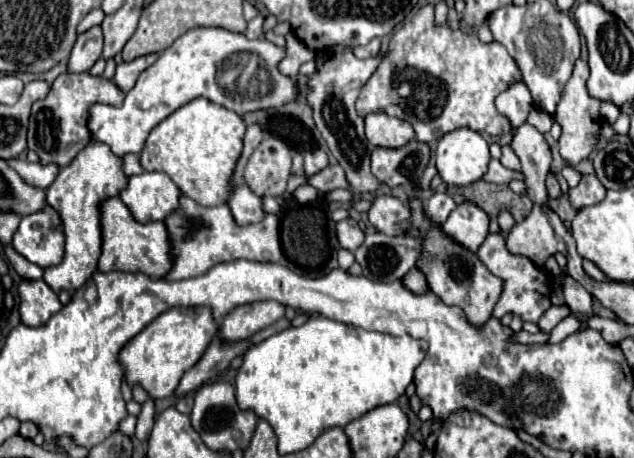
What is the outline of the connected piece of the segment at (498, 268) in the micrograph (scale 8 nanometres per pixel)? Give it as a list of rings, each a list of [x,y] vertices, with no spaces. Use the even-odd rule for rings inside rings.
[[[490,234],[486,236],[484,244],[476,252],[476,256],[482,260],[482,264],[498,278],[502,278],[504,288],[500,294],[498,304],[494,306],[494,318],[502,318],[504,314],[514,314],[522,322],[538,322],[540,316],[550,308],[550,292],[552,288],[546,284],[548,276],[538,270],[532,260],[526,256],[512,256],[508,248],[504,248],[504,236],[502,234]]]

